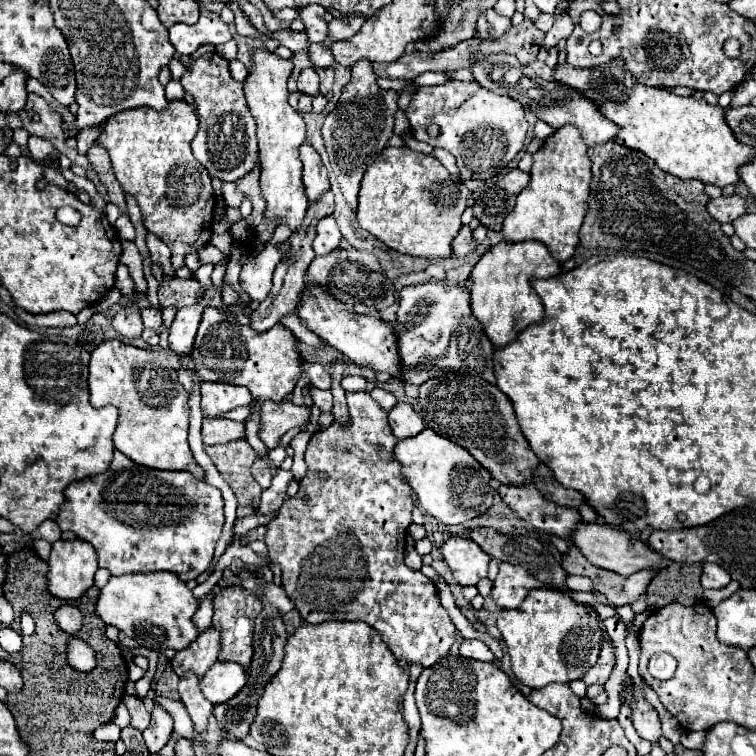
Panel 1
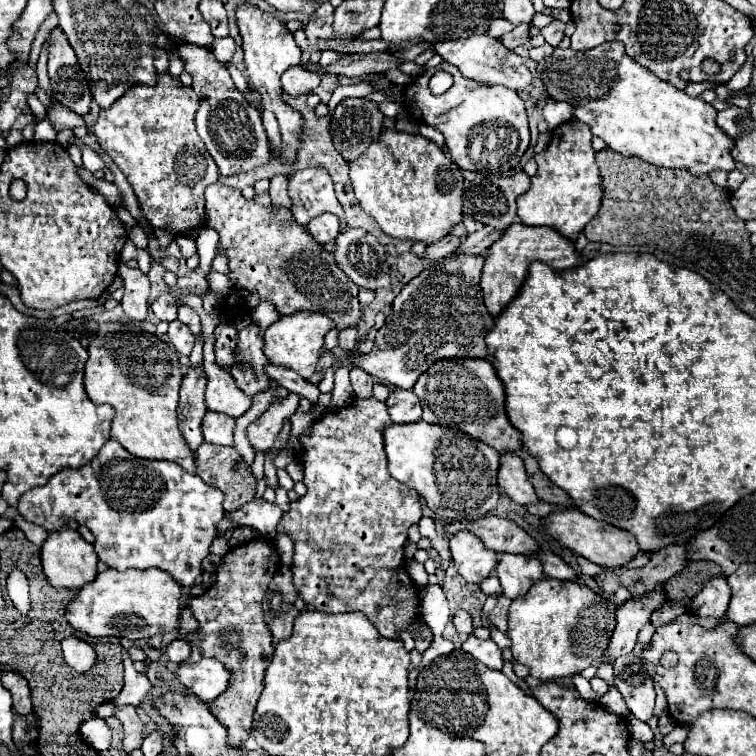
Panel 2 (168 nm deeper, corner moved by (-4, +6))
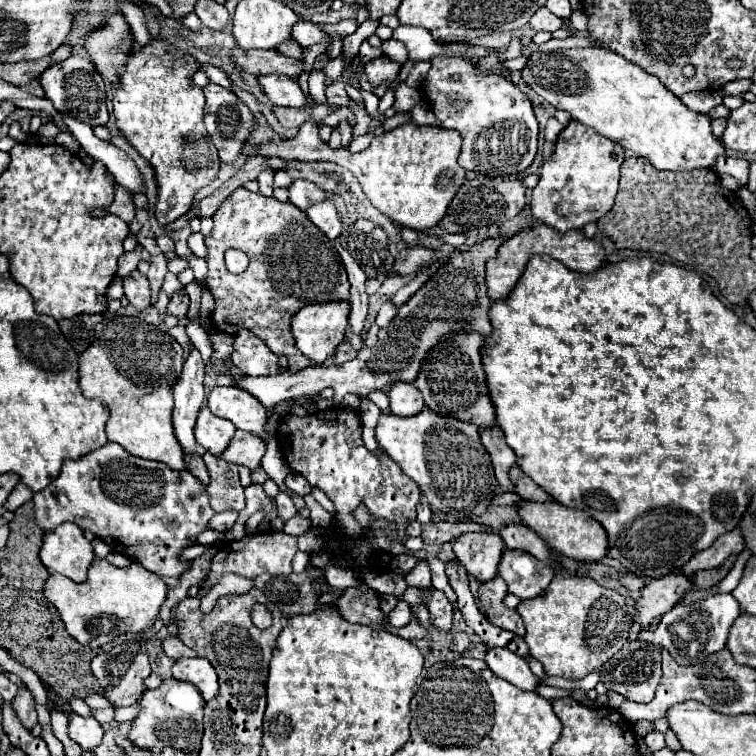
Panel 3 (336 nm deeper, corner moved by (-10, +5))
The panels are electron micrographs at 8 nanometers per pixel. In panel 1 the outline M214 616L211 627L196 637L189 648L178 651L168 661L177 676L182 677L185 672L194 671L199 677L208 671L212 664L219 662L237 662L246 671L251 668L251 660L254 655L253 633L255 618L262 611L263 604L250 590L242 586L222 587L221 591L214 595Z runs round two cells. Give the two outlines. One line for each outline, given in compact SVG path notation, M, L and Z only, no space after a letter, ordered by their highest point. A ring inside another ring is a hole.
M242 586L222 587L221 591L214 595L214 616L212 616L211 627L220 633L219 662L237 662L246 671L251 668L251 660L254 655L253 633L255 618L262 611L263 604L250 590Z
M210 627L199 634L189 648L176 652L168 662L179 677L188 671L194 671L201 677L218 661L219 653L220 633Z

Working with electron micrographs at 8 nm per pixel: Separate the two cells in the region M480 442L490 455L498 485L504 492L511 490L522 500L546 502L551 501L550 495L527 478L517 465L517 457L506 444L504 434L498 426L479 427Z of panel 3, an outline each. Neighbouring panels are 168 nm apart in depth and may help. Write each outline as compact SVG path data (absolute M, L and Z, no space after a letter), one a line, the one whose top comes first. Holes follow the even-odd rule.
M498 426L479 427L480 442L490 455L498 485L504 492L512 490L508 470L517 465L517 457L506 444L504 434Z
M518 465L510 467L508 478L510 478L513 493L519 495L522 500L535 502L551 501L550 495L543 491L542 487L536 485L532 479L527 478L527 475L523 474Z

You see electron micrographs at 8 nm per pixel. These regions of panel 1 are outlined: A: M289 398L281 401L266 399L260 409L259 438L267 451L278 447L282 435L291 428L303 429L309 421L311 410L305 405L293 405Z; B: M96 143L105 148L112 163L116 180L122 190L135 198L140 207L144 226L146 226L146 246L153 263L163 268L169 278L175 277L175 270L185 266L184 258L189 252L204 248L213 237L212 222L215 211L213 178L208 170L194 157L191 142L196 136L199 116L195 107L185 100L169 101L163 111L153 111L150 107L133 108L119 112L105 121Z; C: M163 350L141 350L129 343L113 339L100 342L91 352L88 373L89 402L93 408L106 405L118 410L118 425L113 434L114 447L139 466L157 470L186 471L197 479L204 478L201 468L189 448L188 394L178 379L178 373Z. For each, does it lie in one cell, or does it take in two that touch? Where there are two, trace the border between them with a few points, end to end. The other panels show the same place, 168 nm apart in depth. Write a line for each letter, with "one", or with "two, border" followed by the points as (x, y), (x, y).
A: one
B: two, border (148, 232), (154, 233), (170, 250), (170, 262), (175, 269)
C: one

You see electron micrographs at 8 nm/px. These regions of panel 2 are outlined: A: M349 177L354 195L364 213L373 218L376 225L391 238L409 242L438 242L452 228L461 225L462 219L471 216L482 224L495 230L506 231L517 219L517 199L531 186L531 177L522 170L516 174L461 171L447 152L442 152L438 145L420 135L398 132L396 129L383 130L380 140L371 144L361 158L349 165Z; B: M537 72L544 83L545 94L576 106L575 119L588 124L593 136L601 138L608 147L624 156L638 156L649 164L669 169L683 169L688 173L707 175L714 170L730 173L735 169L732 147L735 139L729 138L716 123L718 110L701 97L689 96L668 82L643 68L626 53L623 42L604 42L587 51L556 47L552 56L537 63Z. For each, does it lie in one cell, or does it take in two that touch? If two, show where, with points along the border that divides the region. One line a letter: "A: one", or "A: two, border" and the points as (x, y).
A: two, border (463, 171), (461, 209), (464, 215)
B: one

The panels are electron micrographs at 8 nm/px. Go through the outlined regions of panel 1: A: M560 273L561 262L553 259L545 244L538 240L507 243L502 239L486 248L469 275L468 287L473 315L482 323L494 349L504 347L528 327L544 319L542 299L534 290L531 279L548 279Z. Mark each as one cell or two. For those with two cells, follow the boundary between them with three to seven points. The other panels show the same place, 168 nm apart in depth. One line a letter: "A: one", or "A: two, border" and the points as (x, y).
A: one

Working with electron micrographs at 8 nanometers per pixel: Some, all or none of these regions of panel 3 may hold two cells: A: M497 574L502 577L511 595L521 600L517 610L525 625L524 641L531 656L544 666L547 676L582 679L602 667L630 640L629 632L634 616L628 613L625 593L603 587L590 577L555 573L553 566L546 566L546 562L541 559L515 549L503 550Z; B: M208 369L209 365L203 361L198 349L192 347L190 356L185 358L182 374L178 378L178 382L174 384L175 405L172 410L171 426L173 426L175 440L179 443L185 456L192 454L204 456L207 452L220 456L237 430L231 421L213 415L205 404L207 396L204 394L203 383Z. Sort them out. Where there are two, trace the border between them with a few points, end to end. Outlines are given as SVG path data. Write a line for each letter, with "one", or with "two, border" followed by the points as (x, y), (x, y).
A: two, border (555, 573), (547, 586), (539, 594), (521, 601)
B: two, border (204, 403), (197, 411), (193, 426), (193, 436), (207, 451)

